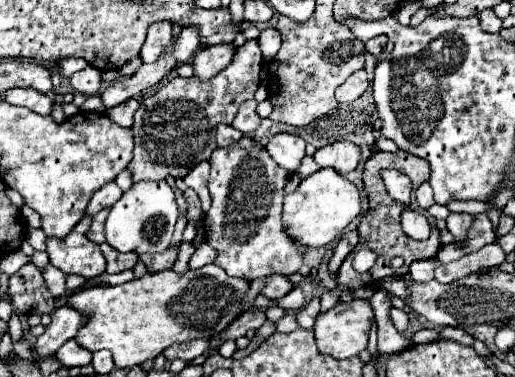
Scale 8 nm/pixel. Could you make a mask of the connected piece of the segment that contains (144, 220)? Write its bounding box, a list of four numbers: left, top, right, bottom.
[106,181,178,253]

